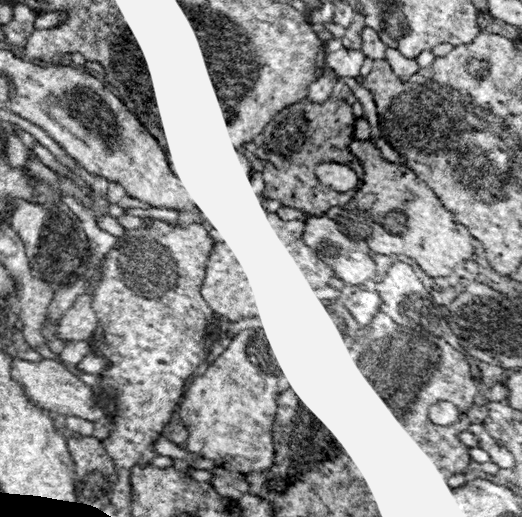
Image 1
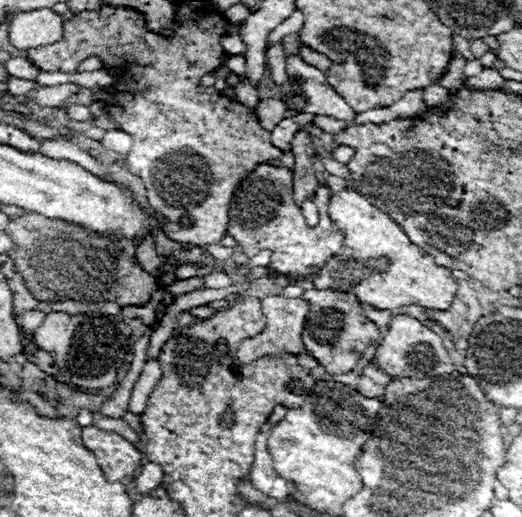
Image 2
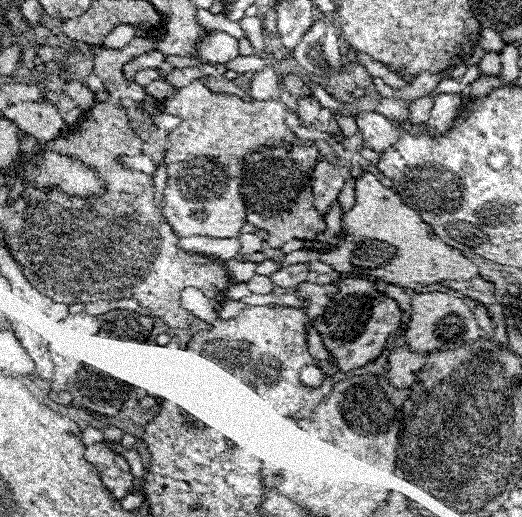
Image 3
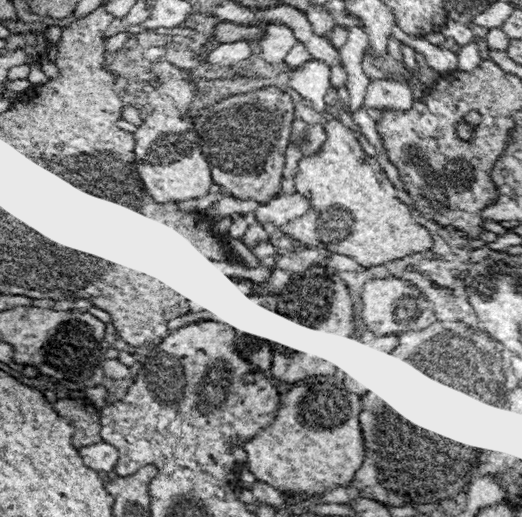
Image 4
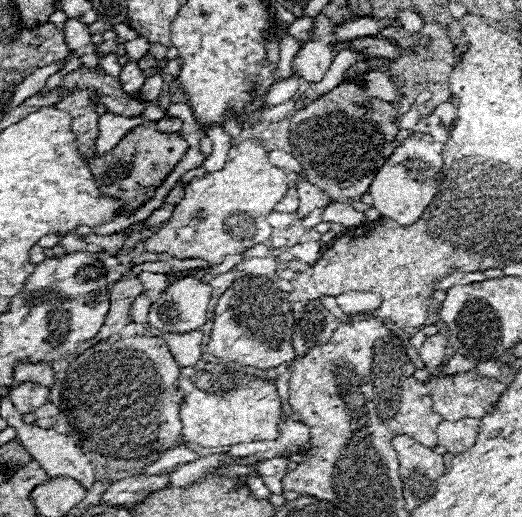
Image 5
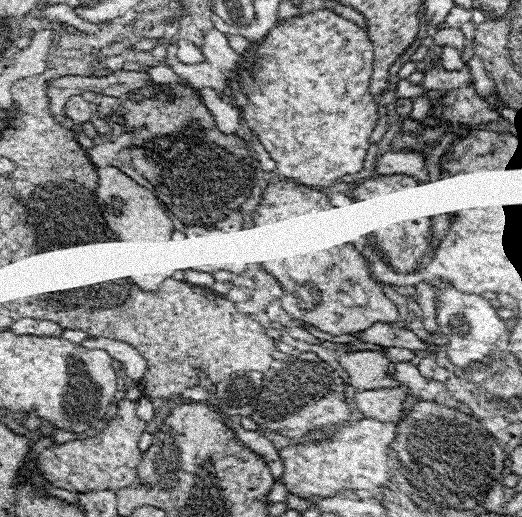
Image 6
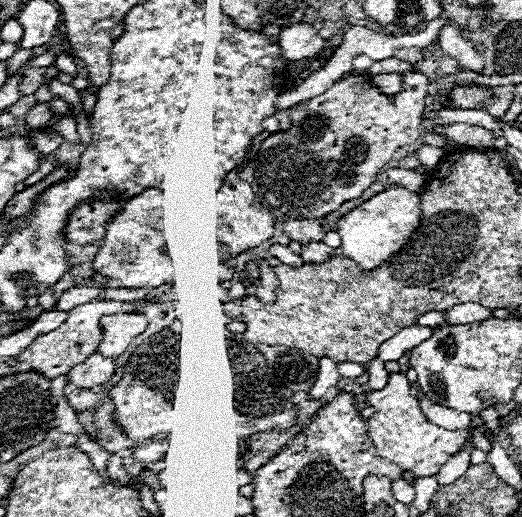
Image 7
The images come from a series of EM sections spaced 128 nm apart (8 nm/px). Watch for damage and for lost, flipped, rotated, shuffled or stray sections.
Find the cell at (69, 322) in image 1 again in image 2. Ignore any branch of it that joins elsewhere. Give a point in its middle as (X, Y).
(217, 281)

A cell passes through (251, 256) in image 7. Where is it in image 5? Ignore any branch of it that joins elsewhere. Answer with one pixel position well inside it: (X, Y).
(288, 205)

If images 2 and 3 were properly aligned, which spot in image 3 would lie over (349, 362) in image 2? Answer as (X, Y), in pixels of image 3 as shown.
(372, 345)

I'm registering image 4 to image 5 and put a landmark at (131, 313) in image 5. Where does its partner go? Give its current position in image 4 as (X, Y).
(443, 302)

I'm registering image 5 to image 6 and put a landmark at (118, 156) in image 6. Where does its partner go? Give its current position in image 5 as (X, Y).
(423, 129)

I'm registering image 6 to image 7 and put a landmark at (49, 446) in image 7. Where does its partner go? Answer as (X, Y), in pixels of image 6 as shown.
(416, 475)

